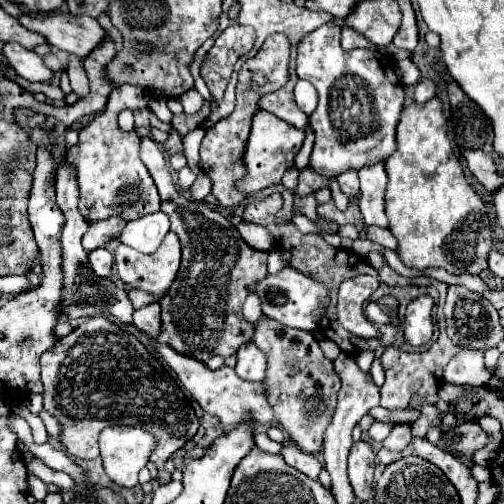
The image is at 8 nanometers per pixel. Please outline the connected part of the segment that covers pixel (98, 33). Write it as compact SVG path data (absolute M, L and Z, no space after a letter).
M57 11L51 15L23 15L19 21L27 29L45 35L49 45L73 53L79 59L85 59L105 39L105 31L99 21L85 15L75 17L71 13Z

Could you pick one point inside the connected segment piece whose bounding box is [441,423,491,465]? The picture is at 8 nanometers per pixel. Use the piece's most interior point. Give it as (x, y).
(466, 438)

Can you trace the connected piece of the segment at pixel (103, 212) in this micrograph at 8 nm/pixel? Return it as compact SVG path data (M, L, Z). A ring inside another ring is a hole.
M97 115L87 127L79 131L79 143L67 151L67 163L75 167L79 181L79 211L87 221L121 215L125 221L139 219L159 211L157 187L139 159L139 135L135 131L121 131L117 117Z

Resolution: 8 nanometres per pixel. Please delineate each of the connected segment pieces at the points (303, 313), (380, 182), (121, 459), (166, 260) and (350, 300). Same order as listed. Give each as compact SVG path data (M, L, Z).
M285 267L281 273L277 275L269 275L263 281L257 283L255 287L261 305L263 305L263 313L287 327L293 329L303 329L303 331L313 331L319 321L323 319L323 313L329 305L329 291L327 287L323 287L323 283L295 271L293 267Z
M377 163L373 167L359 169L361 179L361 213L365 219L365 225L377 225L377 227L389 227L389 221L385 217L385 185L387 185L387 173L383 163Z
M115 425L99 435L99 449L105 473L119 487L135 487L139 471L147 465L155 449L155 435L141 427Z
M169 231L165 235L159 249L151 255L143 255L131 247L125 247L125 245L119 245L115 249L115 265L119 271L119 279L123 283L131 283L135 289L143 289L153 295L165 295L169 291L169 287L179 271L179 263L181 263L181 245L179 245L179 239L173 231Z
M359 275L355 279L347 279L341 283L337 301L337 319L341 327L359 337L377 335L373 323L365 317L365 301L375 289L379 289L379 285L379 279L371 275Z

